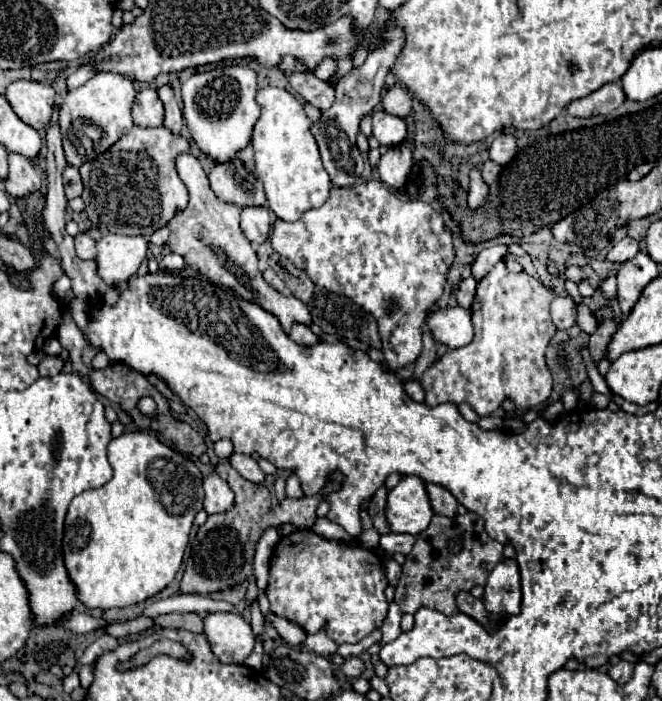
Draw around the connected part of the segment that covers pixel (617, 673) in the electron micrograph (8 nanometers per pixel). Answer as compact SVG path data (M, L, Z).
M619 661L619 663L615 663L615 665L609 669L609 677L611 677L613 681L617 681L619 685L625 685L625 683L631 679L631 675L633 675L633 667L635 667L635 663Z

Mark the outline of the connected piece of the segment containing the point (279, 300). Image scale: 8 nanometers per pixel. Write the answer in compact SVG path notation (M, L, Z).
M181 153L175 161L175 165L177 165L177 173L181 177L181 181L185 183L185 187L189 191L189 205L185 211L177 213L173 217L173 221L169 221L171 235L169 235L167 243L169 243L171 251L181 255L185 259L185 263L195 273L205 275L215 285L233 289L245 301L257 303L265 311L273 313L279 319L285 333L289 333L293 323L301 323L301 325L309 327L311 325L309 309L297 297L293 297L293 295L285 297L283 293L279 293L277 289L273 289L271 285L265 283L261 271L257 269L255 249L247 241L247 237L241 233L241 227L239 227L241 209L237 205L223 203L215 197L215 193L209 187L209 179L207 179L203 167L195 157L191 157L189 153Z

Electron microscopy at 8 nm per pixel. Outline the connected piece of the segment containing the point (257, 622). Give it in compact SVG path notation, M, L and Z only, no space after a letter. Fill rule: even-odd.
M253 603L251 605L251 629L253 629L253 633L255 633L255 637L259 637L261 633L263 633L263 627L265 627L265 623L263 623L263 615L261 615L261 611L259 611L259 603Z

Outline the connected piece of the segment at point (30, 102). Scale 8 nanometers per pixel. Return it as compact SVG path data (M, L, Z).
M13 81L5 93L13 111L19 119L33 129L43 129L49 125L55 107L55 91L47 83L39 81Z

